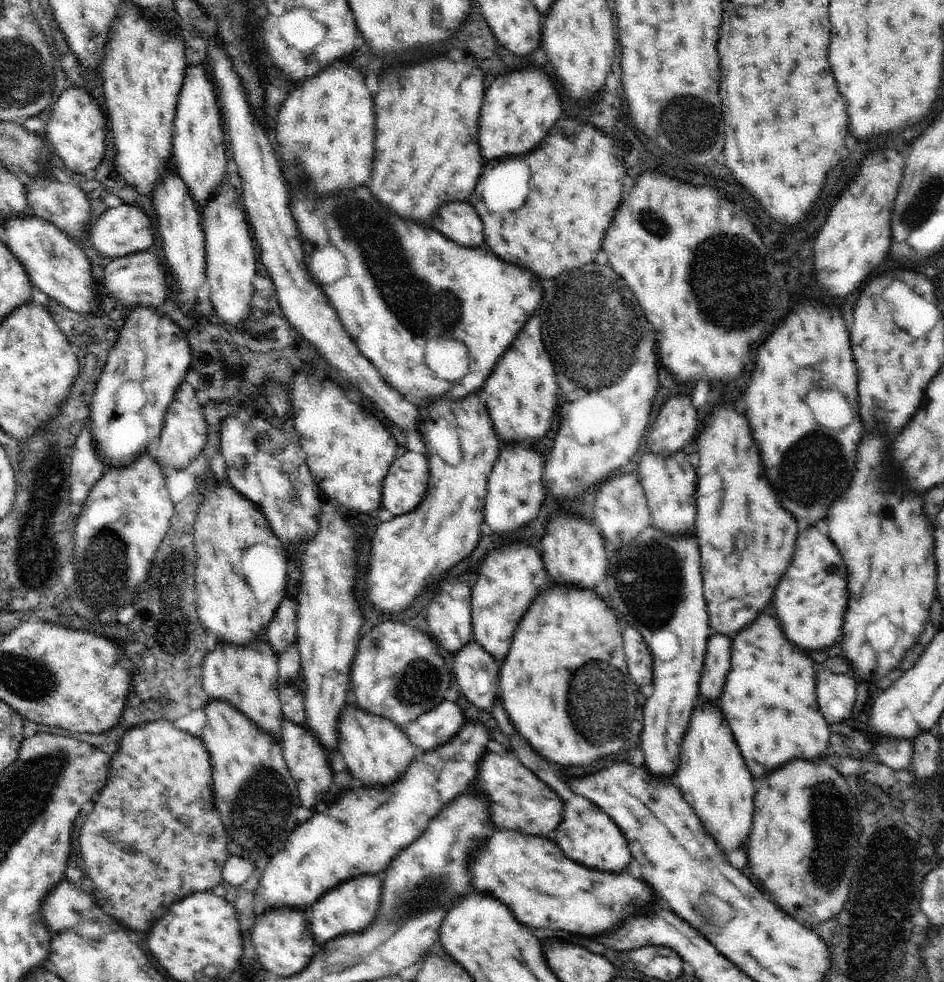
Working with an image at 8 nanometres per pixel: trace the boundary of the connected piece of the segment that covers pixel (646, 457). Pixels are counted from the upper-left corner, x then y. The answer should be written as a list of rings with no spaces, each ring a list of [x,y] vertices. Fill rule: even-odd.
[[[647,449],[638,464],[637,473],[645,490],[648,508],[653,516],[652,525],[663,531],[668,530],[672,535],[694,534],[695,516],[697,515],[695,494],[698,488],[698,473],[692,468],[684,449],[674,451],[666,456]]]

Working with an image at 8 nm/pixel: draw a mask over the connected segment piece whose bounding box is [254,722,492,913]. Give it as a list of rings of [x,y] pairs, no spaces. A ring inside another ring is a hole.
[[[468,722],[453,739],[445,742],[444,746],[424,751],[420,760],[414,760],[410,764],[410,770],[406,770],[406,776],[402,776],[394,786],[392,784],[386,788],[360,786],[352,790],[346,788],[346,806],[342,802],[334,802],[330,804],[328,810],[316,812],[304,824],[299,824],[296,830],[288,835],[284,850],[280,849],[266,864],[260,875],[260,885],[254,893],[263,903],[259,911],[263,913],[278,907],[294,907],[309,911],[318,900],[318,896],[334,888],[338,882],[354,878],[358,874],[376,874],[386,870],[388,862],[422,834],[429,820],[442,806],[446,806],[458,794],[468,792],[466,788],[478,776],[484,748],[490,744],[490,740],[492,740],[490,730],[484,724]]]

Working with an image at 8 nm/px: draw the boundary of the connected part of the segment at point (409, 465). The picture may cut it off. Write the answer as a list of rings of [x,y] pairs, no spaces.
[[[406,451],[396,457],[382,485],[382,506],[394,516],[412,512],[426,496],[430,478],[427,457],[420,452]]]

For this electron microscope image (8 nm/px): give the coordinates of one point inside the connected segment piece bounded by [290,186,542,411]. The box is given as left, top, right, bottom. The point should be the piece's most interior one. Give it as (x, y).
(385, 303)

